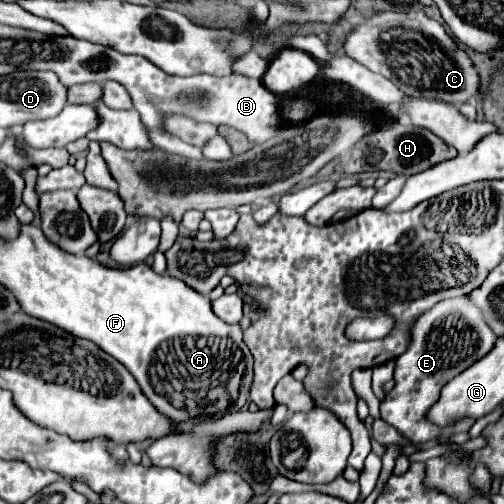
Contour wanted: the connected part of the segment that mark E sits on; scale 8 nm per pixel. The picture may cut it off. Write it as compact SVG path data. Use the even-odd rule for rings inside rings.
M468 296L436 304L432 310L424 312L420 320L416 320L408 352L396 358L396 384L390 392L386 392L384 400L380 402L380 418L398 428L398 432L412 442L426 442L430 438L468 430L472 426L472 420L462 420L448 428L436 428L434 424L426 422L424 414L438 400L440 388L448 380L470 368L470 364L484 358L494 348L494 344L496 334L484 324L480 312L476 312L476 308L468 304Z

